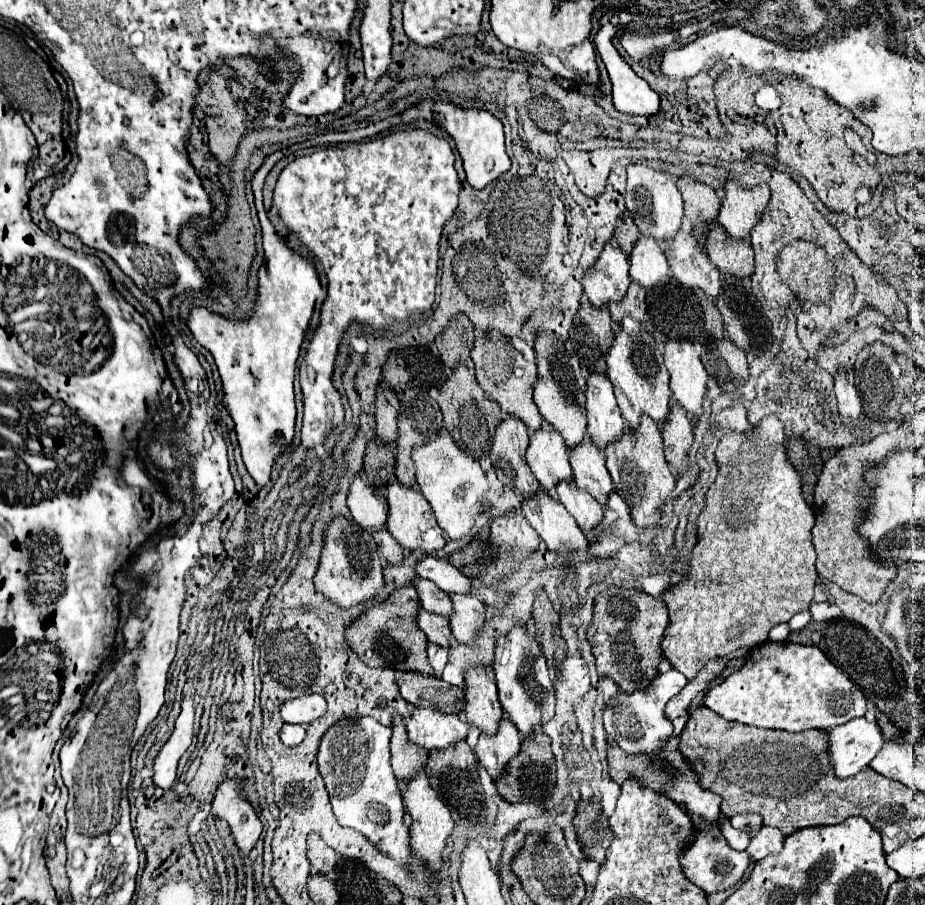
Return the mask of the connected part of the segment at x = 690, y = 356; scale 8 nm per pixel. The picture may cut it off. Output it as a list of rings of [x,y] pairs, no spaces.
[[[687,340],[665,342],[665,366],[671,376],[671,392],[675,400],[689,412],[691,420],[701,414],[701,400],[707,390],[707,372]]]

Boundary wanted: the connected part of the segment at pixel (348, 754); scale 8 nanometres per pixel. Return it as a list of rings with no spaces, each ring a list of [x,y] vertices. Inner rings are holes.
[[[371,716],[345,718],[335,722],[323,736],[317,750],[317,766],[325,780],[333,812],[341,826],[359,830],[381,854],[393,858],[403,868],[411,866],[409,828],[403,824],[403,798],[389,764],[391,728]]]

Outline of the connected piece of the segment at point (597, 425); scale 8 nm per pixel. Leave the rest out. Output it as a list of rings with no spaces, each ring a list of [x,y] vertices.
[[[591,372],[587,376],[585,398],[587,434],[593,438],[599,450],[605,450],[605,446],[617,440],[625,430],[625,422],[621,418],[609,378],[605,374]]]

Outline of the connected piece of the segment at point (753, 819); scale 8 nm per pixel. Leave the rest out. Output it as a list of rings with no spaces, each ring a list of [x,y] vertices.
[[[735,814],[731,818],[731,826],[737,830],[745,830],[745,832],[751,832],[755,826],[761,826],[761,824],[763,820],[757,814]]]

